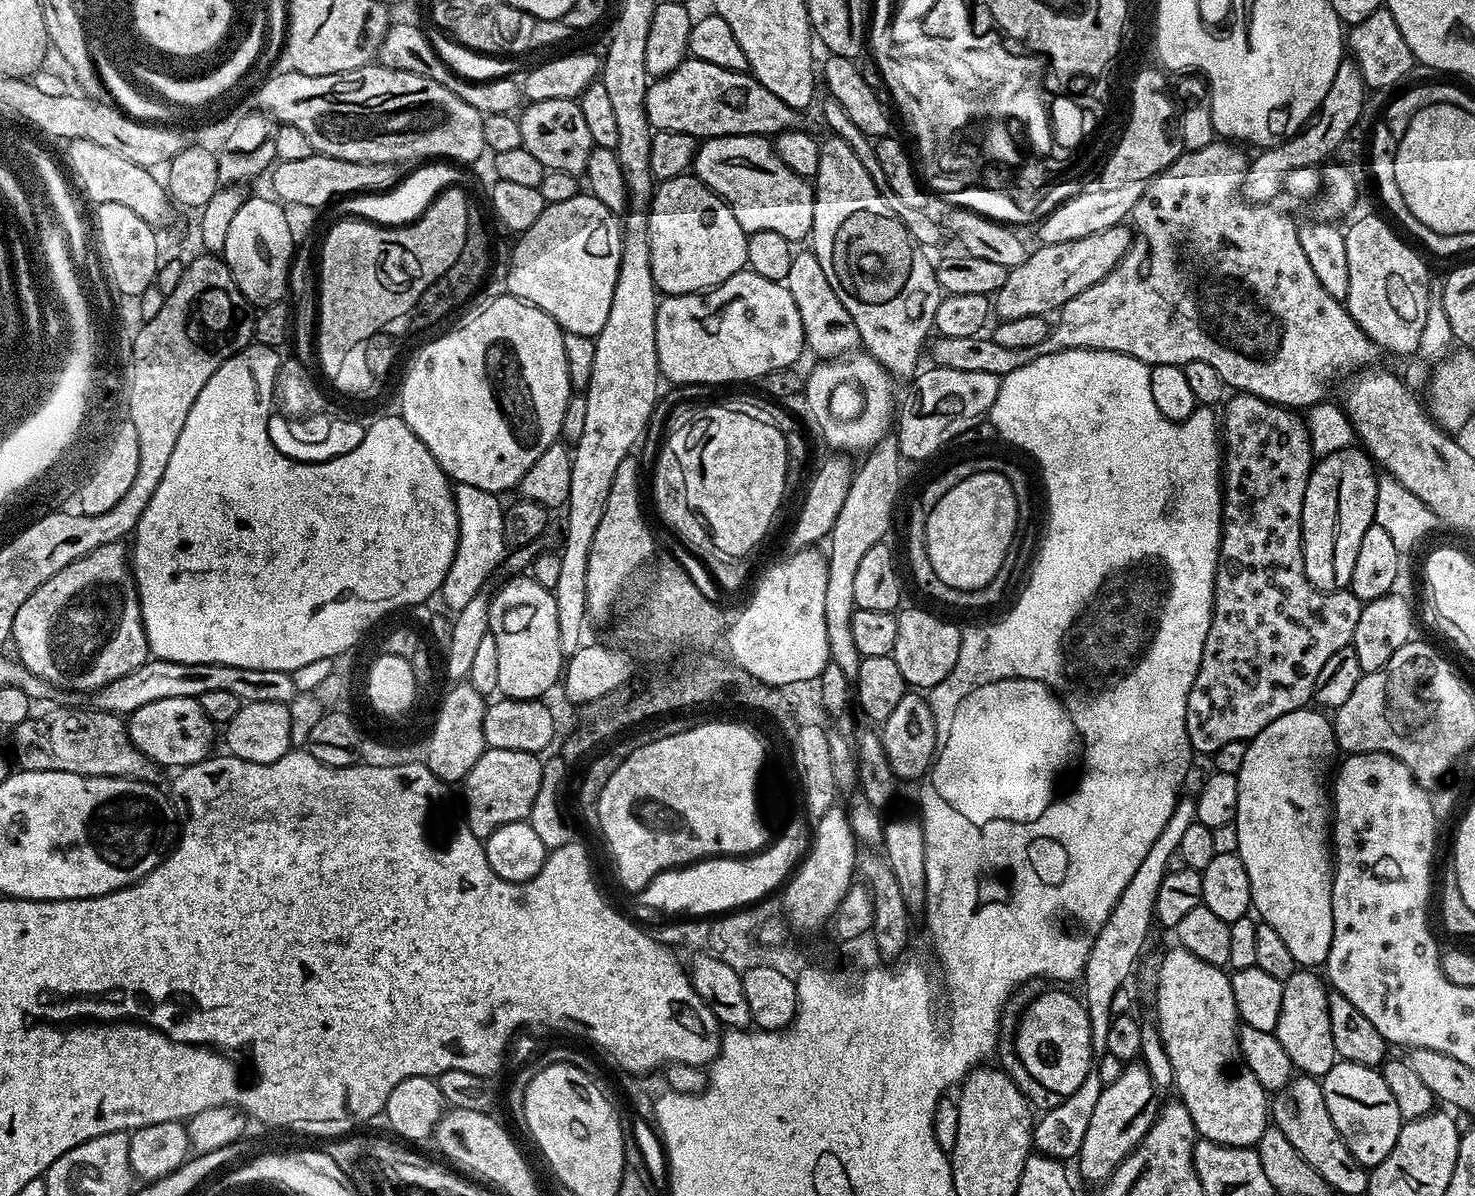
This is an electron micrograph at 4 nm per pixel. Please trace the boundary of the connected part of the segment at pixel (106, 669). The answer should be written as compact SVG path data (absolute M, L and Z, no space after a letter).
M120 542L98 546L98 550L90 550L90 554L58 570L54 578L42 582L42 586L38 586L22 606L18 606L10 640L13 645L16 643L15 655L19 663L56 690L69 688L72 692L91 694L138 670L138 666L150 659L150 653L140 613L140 595L132 579L129 549Z

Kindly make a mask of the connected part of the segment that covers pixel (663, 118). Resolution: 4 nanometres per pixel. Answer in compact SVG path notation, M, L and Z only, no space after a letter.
M685 58L670 74L653 79L646 94L646 114L653 129L658 132L681 132L697 138L709 136L763 136L775 137L777 132L788 132L791 128L801 127L801 113L797 109L786 106L782 98L770 94L766 86L762 86L756 77L748 72L726 70L722 66L714 66L710 62Z

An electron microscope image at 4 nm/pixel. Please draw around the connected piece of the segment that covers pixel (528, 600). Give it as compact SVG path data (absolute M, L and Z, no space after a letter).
M516 574L513 576L516 576L513 580L506 581L496 593L491 593L490 605L488 607L488 631L498 646L498 692L501 697L509 700L539 700L547 697L547 692L550 691L555 684L557 687L566 665L566 657L558 640L558 606L552 597L551 588L543 588L537 580L532 579L531 575L528 574Z

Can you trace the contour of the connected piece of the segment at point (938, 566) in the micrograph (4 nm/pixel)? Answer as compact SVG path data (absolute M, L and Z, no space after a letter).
M972 470L962 478L962 482L958 482L953 488L946 490L946 494L942 494L940 501L927 513L927 518L923 529L934 573L950 587L960 591L974 591L986 586L1001 569L1006 550L1009 549L1011 540L1018 535L1016 523L1019 507L1016 505L1010 482L1001 472Z

